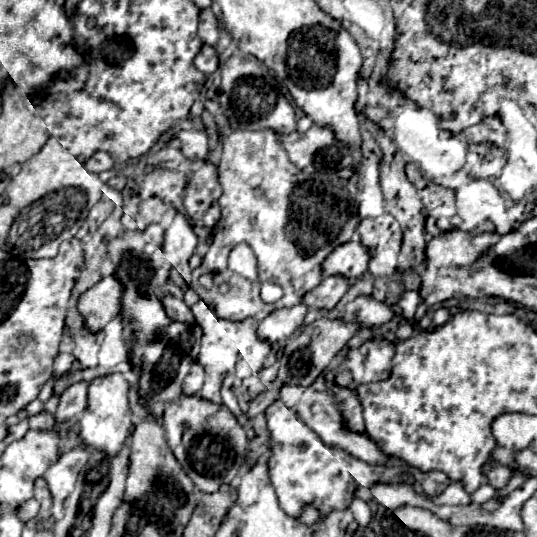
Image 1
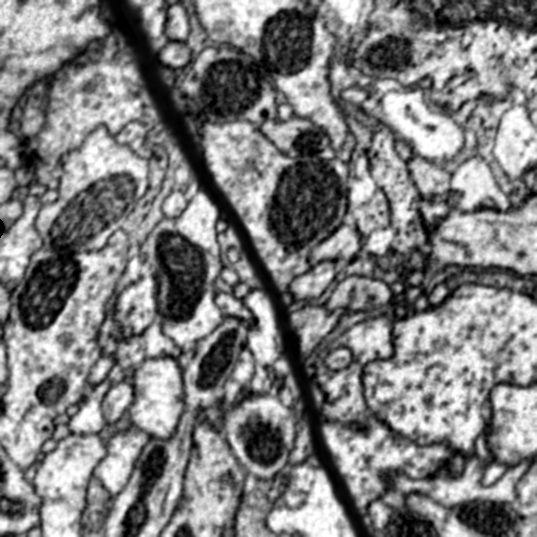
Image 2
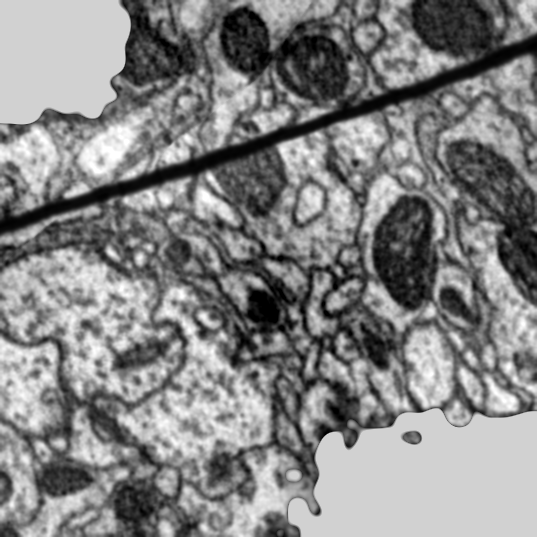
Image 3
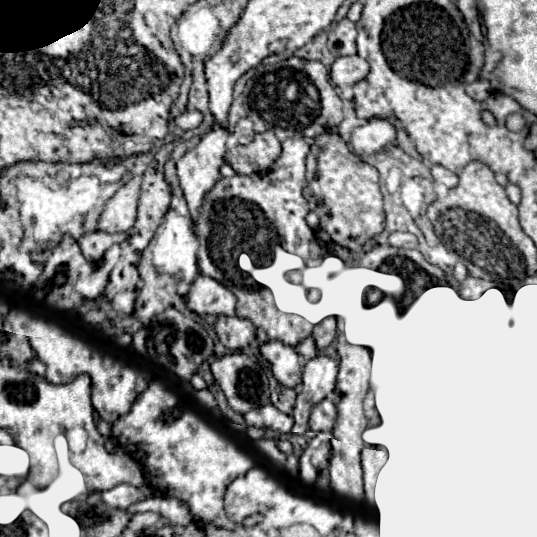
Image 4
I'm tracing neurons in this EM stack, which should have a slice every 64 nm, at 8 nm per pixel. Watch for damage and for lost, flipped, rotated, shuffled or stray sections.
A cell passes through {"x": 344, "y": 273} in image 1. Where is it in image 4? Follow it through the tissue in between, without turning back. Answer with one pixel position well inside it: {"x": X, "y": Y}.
{"x": 206, "y": 295}

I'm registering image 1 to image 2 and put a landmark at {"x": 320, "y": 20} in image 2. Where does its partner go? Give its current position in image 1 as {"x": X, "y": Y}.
{"x": 343, "y": 37}

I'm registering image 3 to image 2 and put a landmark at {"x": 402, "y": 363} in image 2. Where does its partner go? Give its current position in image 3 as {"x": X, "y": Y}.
{"x": 148, "y": 321}

